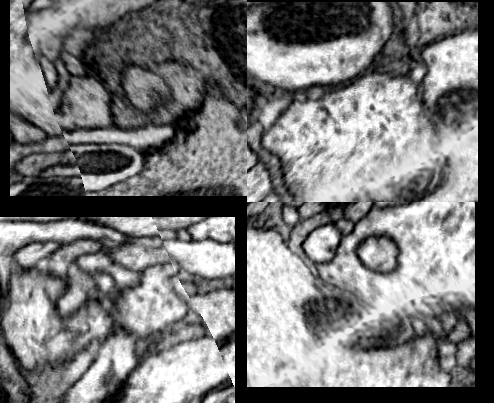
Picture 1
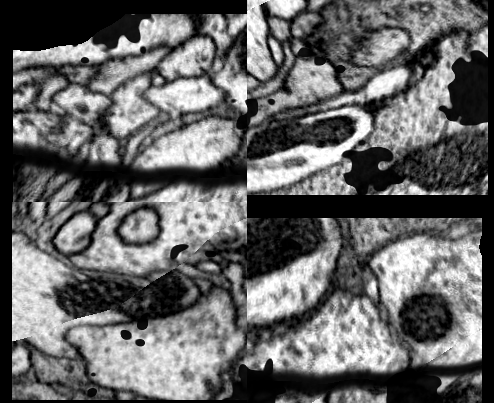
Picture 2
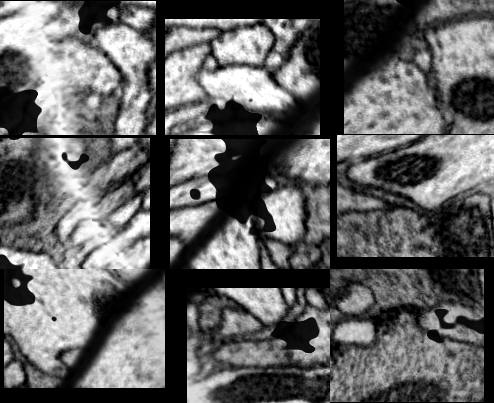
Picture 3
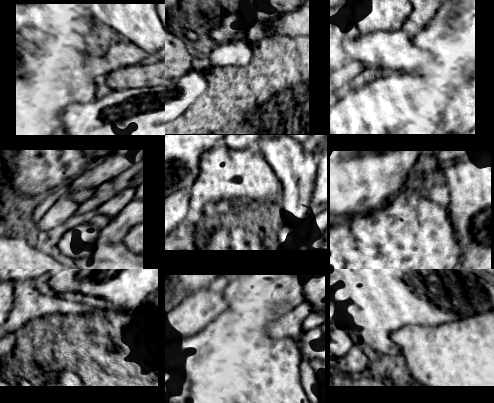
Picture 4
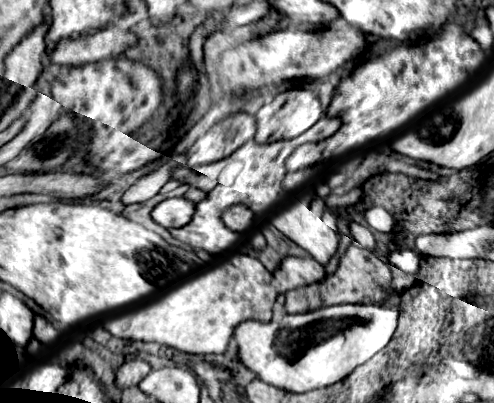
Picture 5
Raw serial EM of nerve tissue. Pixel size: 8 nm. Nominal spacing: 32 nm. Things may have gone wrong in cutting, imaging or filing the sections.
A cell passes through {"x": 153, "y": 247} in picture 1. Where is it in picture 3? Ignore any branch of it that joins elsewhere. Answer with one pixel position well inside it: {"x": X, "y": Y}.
{"x": 176, "y": 39}

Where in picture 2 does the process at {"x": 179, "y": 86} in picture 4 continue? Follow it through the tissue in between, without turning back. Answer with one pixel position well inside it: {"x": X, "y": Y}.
{"x": 272, "y": 156}

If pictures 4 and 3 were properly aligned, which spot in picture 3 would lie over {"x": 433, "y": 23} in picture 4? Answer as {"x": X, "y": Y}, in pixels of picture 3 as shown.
{"x": 296, "y": 56}

